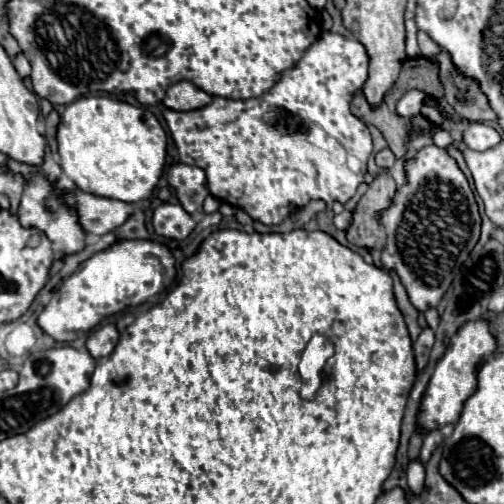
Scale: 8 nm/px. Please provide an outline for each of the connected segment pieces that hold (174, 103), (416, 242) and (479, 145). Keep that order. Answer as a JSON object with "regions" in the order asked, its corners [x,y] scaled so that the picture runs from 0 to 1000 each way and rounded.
{"regions":[[[[355,161],[331,177],[331,192],[323,196],[323,208],[347,220],[383,220],[407,212],[411,204],[419,204],[419,196],[423,196],[419,188],[387,173],[379,161]]],[[[847,288],[835,300],[827,300],[819,315],[804,315],[800,335],[808,343],[808,363],[784,379],[776,407],[748,427],[748,435],[760,442],[768,458],[768,486],[756,498],[756,518],[760,530],[788,538],[823,613],[847,617],[851,609],[867,609],[879,581],[891,573],[899,550],[911,542],[919,518],[946,486],[954,458],[954,431],[942,387],[919,339],[903,323],[903,315],[887,304],[887,296],[875,296],[867,288]]],[[[935,244],[923,260],[919,260],[919,280],[931,296],[942,296],[942,300],[962,300],[962,296],[974,296],[982,288],[994,284],[994,268],[986,256],[978,256],[974,248],[966,244]]]]}

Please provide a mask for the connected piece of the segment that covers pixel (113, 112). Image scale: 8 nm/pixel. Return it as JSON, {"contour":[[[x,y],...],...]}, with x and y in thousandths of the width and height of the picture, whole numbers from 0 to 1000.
{"contour":[[[218,188],[161,192],[137,204],[117,240],[113,284],[129,347],[153,375],[196,391],[252,403],[292,395],[327,335],[331,268],[308,228]]]}

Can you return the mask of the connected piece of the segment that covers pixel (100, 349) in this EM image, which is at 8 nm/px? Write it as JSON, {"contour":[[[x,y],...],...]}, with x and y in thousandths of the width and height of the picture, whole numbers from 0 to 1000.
{"contour":[[[224,641],[200,645],[190,655],[183,657],[173,671],[173,692],[177,700],[196,712],[196,708],[212,708],[228,685],[236,677],[236,657]]]}

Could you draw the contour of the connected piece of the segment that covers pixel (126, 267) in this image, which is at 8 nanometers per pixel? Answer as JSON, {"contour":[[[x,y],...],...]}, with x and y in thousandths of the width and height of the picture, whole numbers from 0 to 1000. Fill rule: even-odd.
{"contour":[[[232,478],[208,498],[165,518],[157,534],[125,554],[101,601],[73,629],[73,645],[109,677],[137,681],[161,661],[181,657],[204,633],[244,617],[248,609],[288,601],[347,554],[347,514],[339,498],[312,478]]]}

